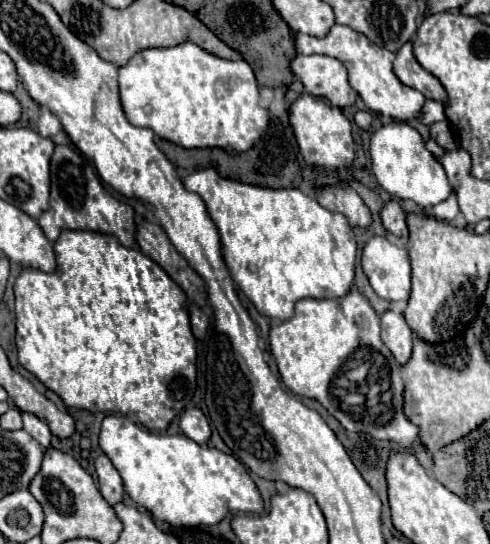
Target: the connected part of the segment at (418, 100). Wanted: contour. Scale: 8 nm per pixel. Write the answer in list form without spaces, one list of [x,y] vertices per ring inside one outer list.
[[[334,24],[326,38],[296,34],[296,50],[300,54],[324,54],[324,56],[332,56],[332,58],[340,60],[348,68],[350,86],[358,92],[358,96],[362,98],[362,102],[366,104],[368,110],[378,112],[380,116],[390,116],[400,122],[420,118],[420,110],[422,110],[426,98],[418,90],[404,86],[396,78],[396,74],[392,72],[394,54],[382,46],[372,44],[364,34],[358,34],[358,32],[350,30],[348,26]]]

